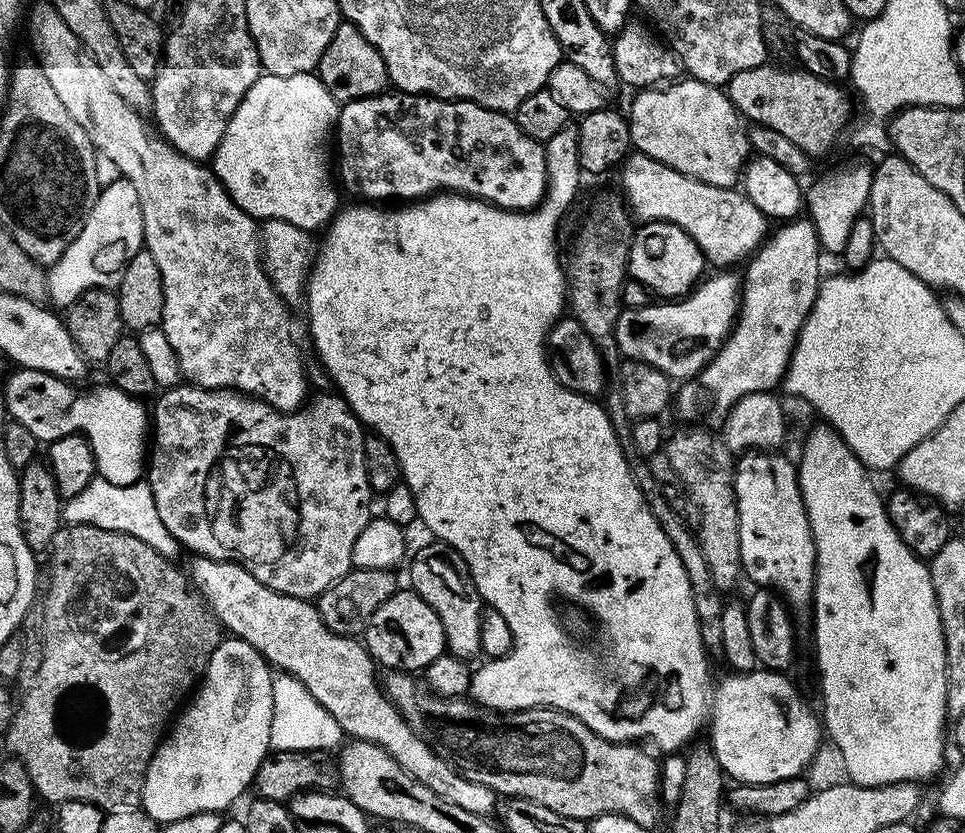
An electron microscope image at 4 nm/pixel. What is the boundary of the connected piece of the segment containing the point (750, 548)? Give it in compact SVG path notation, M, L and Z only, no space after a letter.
M749 450L735 461L736 473L732 479L734 494L736 495L736 505L738 506L738 538L740 539L740 553L742 554L742 572L745 577L753 580L753 585L767 588L776 593L789 609L794 613L797 621L809 619L810 609L814 604L814 593L816 590L816 543L814 534L810 530L810 518L806 514L806 506L802 502L802 490L800 489L800 473L797 465L792 464L781 453L776 450Z

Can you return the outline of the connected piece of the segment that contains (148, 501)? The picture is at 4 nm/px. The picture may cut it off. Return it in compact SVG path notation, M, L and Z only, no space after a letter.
M94 479L82 494L67 501L62 508L62 516L69 524L89 524L106 530L118 530L122 534L130 534L146 546L150 546L158 554L169 558L175 557L178 551L176 539L166 530L162 518L158 518L158 506L154 506L154 494L146 482L130 486L114 486L114 482Z

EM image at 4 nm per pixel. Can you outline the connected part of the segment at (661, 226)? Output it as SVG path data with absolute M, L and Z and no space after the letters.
M650 220L641 223L632 233L632 245L628 255L629 277L647 288L649 293L660 298L683 298L701 283L705 275L704 251L678 226L665 220Z

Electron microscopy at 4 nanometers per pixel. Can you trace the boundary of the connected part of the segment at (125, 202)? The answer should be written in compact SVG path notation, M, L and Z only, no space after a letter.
M116 178L113 184L105 183L74 242L70 242L62 258L58 258L58 262L47 269L51 303L67 306L91 288L115 289L120 282L120 273L130 258L134 258L134 254L143 248L144 223L138 190L134 190L132 183L123 178Z

